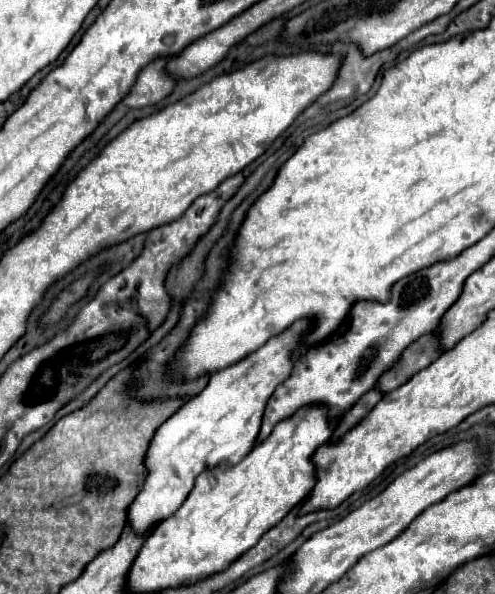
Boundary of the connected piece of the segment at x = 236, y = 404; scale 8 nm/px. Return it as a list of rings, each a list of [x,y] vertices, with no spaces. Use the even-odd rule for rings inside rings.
[[[298,321],[246,359],[214,373],[200,395],[186,401],[158,427],[158,433],[150,443],[150,453],[146,453],[146,477],[142,489],[128,505],[126,521],[132,533],[144,535],[160,521],[172,517],[194,487],[196,475],[222,463],[228,467],[236,465],[250,453],[260,433],[260,421],[270,395],[276,385],[290,375],[294,361],[308,349],[308,345],[300,345],[300,337],[308,327],[308,321]]]

